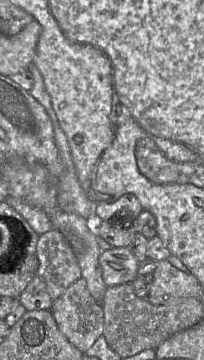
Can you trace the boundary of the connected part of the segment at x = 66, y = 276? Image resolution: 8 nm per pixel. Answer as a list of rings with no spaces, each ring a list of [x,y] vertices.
[[[53,229],[39,236],[36,245],[38,269],[18,301],[26,311],[51,310],[52,305],[65,290],[81,278],[81,269],[70,243],[57,229]]]

